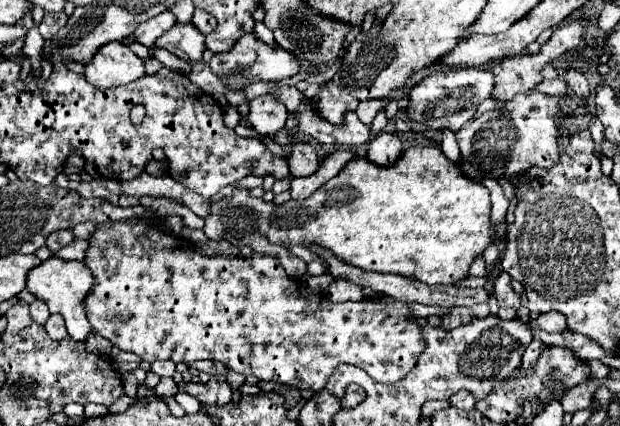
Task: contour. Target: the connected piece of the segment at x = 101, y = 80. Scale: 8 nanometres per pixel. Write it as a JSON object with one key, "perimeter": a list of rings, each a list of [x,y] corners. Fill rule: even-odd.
{"perimeter":[[[109,42],[107,46],[101,46],[95,52],[95,58],[85,64],[87,82],[101,90],[129,84],[143,74],[143,60],[135,56],[123,42]]]}

